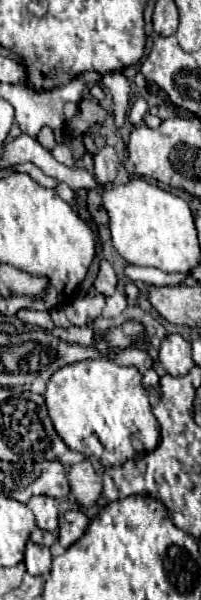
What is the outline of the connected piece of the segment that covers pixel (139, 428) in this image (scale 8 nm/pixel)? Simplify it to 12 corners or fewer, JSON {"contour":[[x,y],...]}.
{"contour":[[109,358],[57,370],[61,440],[103,468],[151,452],[159,422],[139,370]]}

